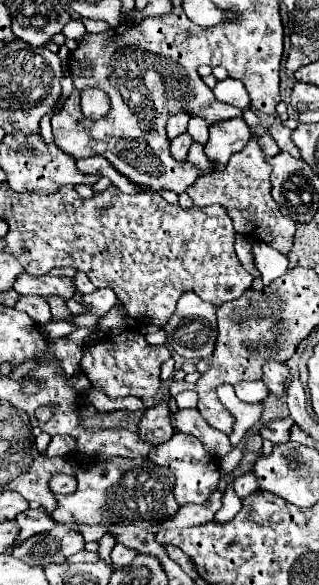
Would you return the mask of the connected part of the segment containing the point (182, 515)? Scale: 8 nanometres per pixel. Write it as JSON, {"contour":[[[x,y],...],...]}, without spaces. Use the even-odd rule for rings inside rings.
{"contour":[[[217,490],[213,493],[213,497],[207,499],[203,505],[183,505],[183,507],[179,507],[177,515],[173,515],[173,519],[165,519],[165,523],[161,523],[161,527],[185,529],[185,527],[213,521],[215,513],[221,509],[221,497],[223,497],[223,493]]]}

